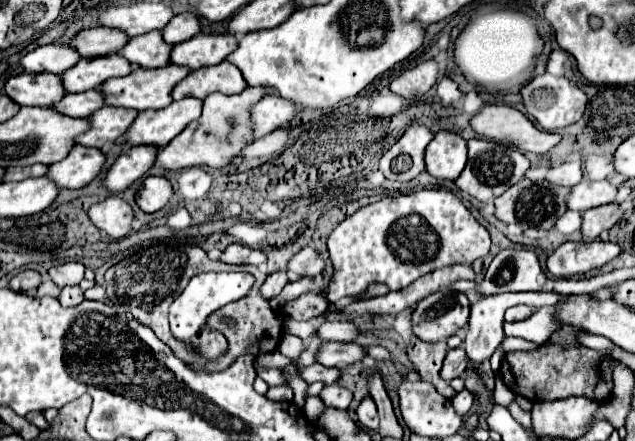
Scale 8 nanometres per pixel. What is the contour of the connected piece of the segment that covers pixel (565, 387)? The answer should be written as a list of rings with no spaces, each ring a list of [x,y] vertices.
[[[561,327],[559,331],[557,331],[557,335],[551,335],[551,343],[549,345],[543,345],[541,349],[535,349],[535,351],[509,351],[509,353],[505,353],[505,357],[503,357],[503,361],[501,361],[501,369],[499,369],[499,375],[501,375],[501,379],[503,379],[503,383],[515,393],[515,395],[523,395],[523,397],[527,397],[529,401],[557,401],[557,399],[565,399],[565,397],[573,397],[573,395],[585,395],[585,397],[589,397],[589,399],[593,399],[593,401],[607,401],[607,397],[611,397],[611,391],[613,391],[613,379],[611,379],[611,357],[609,355],[605,355],[605,353],[599,353],[599,351],[595,351],[595,349],[587,349],[587,347],[583,347],[583,345],[579,345],[577,341],[575,341],[575,331],[581,331],[581,329],[575,329],[575,327]]]

